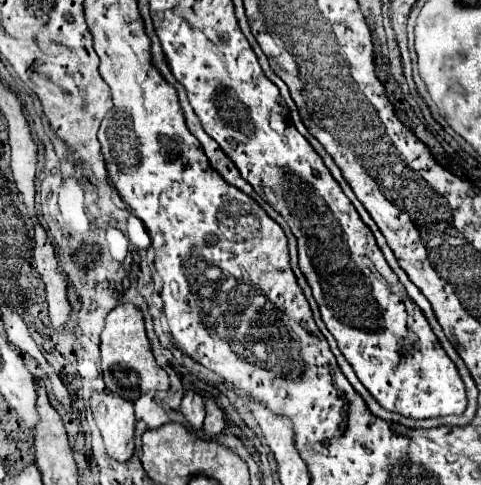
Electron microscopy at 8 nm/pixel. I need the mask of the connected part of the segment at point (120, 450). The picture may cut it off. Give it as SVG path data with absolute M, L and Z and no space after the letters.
M92 393L92 415L102 431L106 453L116 461L128 461L134 453L134 407L112 393Z

